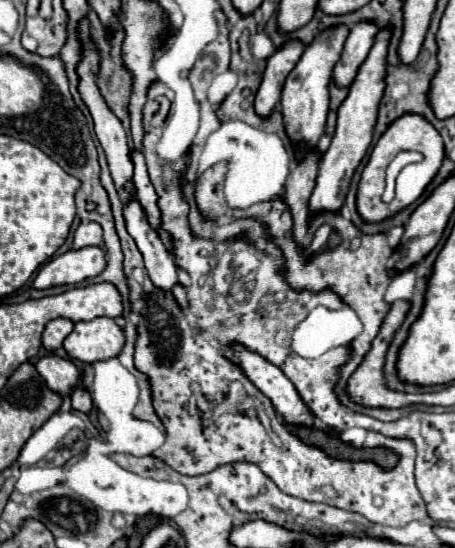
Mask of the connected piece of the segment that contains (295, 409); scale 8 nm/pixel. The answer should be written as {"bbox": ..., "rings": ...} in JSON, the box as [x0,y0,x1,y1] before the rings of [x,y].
{"bbox":[232,344,314,428],"rings":[[[234,344],[232,350],[234,356],[240,358],[242,372],[254,382],[254,386],[262,394],[266,394],[272,400],[276,412],[284,418],[286,424],[314,428],[314,416],[310,408],[280,368],[276,368],[268,360],[262,360],[262,356],[254,352],[246,352],[246,348],[242,348],[240,344]]]}

